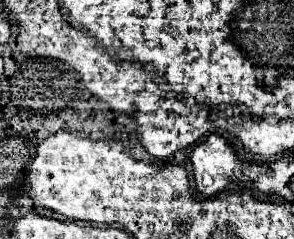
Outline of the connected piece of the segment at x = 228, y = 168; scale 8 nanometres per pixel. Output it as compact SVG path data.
M210 134L194 148L192 166L196 188L204 196L214 196L234 180L234 168L240 162L232 144L220 136Z

